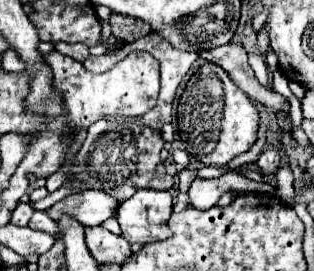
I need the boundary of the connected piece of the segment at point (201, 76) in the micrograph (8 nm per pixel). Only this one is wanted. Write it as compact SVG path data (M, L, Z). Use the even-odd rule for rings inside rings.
M205 62L187 82L177 108L179 136L185 150L205 166L225 166L235 156L247 152L257 140L259 110L251 98L235 86L229 74L213 64ZM223 92L223 108L221 108Z

